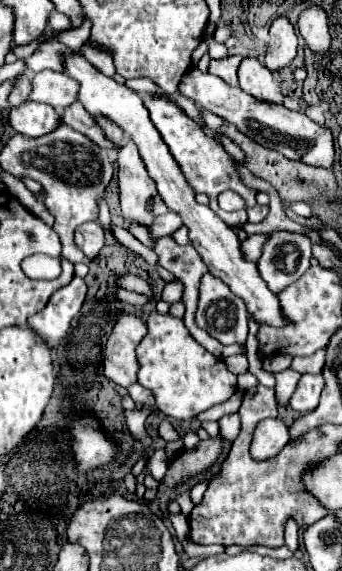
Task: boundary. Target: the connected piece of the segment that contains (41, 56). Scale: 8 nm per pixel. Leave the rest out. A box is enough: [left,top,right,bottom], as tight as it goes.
[25,41,73,73]

